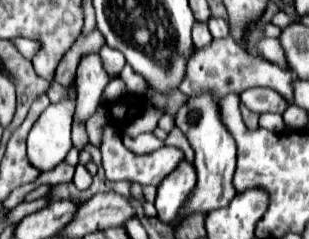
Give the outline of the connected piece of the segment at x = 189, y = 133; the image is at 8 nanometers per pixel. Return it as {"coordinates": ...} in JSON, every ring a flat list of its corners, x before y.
{"coordinates":[[204,90,198,96,188,98,188,102,177,112,175,126,177,126,188,138,196,158,194,168,198,174,198,186,188,198,186,206,182,208,184,216,190,212,212,212,216,208,226,206,234,194,236,188,232,184,232,174,236,168,236,142,232,140,232,134,228,132,226,124,220,120,220,98,212,90]]}

